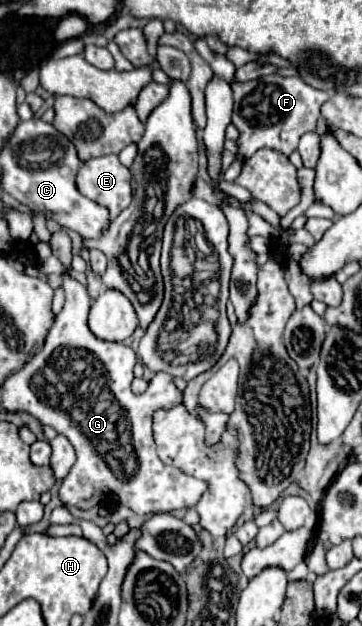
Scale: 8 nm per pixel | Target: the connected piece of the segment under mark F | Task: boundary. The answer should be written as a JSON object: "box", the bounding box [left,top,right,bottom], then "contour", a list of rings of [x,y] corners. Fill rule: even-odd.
{"box":[195,38,329,160],"contour":[[[197,38],[195,40],[197,52],[205,58],[205,62],[213,68],[213,72],[231,84],[233,88],[233,116],[231,122],[239,130],[237,138],[237,160],[247,160],[251,154],[255,154],[259,148],[271,148],[275,152],[281,152],[283,156],[291,156],[291,152],[297,150],[297,142],[305,132],[313,132],[321,104],[329,98],[327,92],[317,90],[309,84],[305,84],[299,76],[295,78],[283,78],[277,74],[261,76],[251,82],[235,82],[233,72],[235,66],[225,56],[215,56],[207,42]]]}

